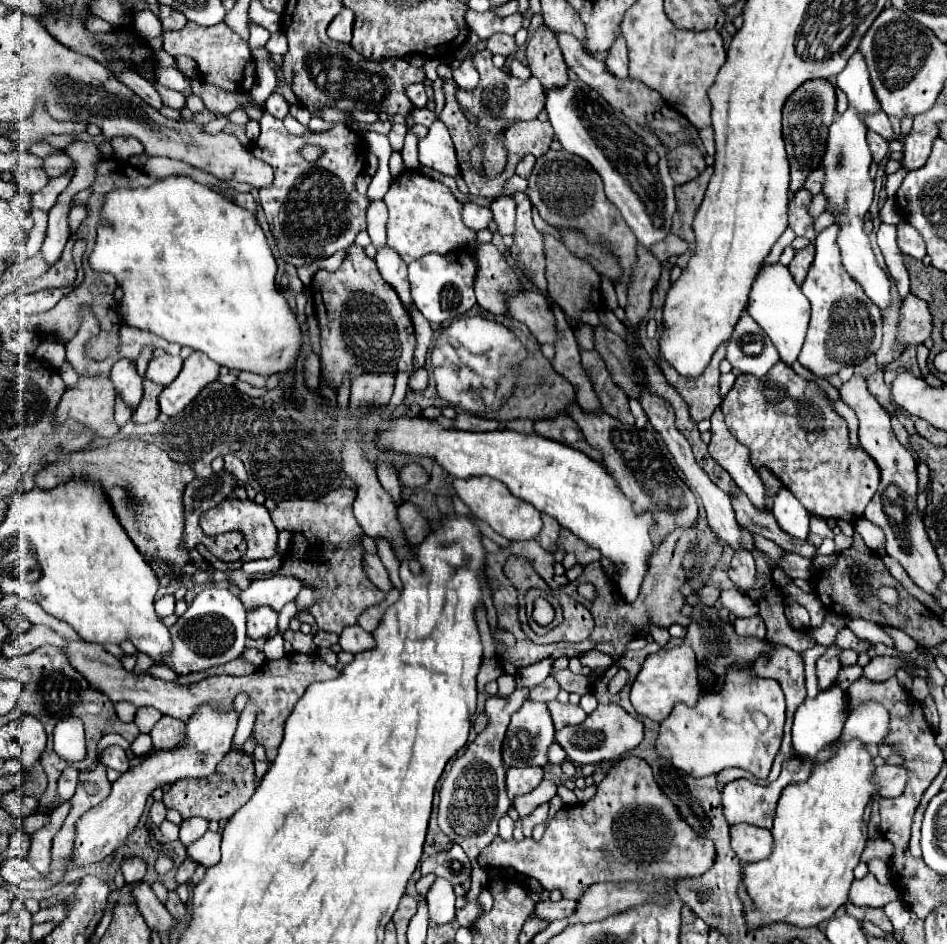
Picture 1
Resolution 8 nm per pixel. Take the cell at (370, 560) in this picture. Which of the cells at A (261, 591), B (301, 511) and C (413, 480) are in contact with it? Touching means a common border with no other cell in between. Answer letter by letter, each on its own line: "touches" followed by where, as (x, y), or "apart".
A: apart
B: touches (368, 577)
C: apart

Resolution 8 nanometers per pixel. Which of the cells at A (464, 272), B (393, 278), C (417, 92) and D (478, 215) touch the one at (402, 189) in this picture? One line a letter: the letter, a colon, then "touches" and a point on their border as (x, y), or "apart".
A: touches (438, 253)
B: touches (397, 253)
C: apart
D: touches (464, 223)

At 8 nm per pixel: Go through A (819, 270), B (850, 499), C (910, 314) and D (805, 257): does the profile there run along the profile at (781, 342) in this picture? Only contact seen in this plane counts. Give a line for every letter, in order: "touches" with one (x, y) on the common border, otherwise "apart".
A: touches (809, 320)
B: touches (785, 363)
C: apart
D: touches (792, 277)

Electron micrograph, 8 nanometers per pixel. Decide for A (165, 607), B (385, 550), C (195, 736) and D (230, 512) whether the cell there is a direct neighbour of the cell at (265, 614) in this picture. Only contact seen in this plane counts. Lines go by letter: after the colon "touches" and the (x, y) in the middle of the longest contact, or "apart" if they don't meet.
A: apart
B: apart
C: apart
D: apart

